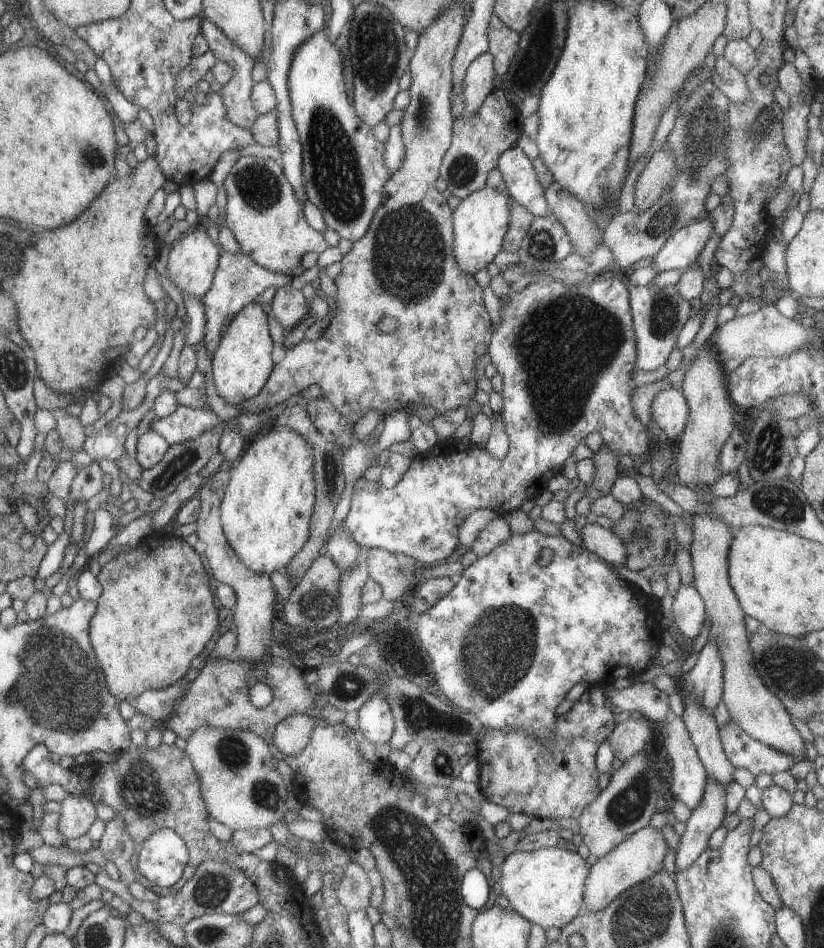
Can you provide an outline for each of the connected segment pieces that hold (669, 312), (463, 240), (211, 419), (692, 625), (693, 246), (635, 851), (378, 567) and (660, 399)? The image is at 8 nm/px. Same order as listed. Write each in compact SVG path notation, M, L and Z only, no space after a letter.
M652 282L646 286L627 284L631 316L637 341L638 360L636 360L636 367L638 370L654 372L654 370L666 365L670 353L676 348L682 328L690 318L692 310L690 300L682 298L676 286L678 284L668 284L664 288L658 288Z
M484 186L461 200L460 205L453 211L454 256L458 266L466 274L476 274L478 270L488 267L495 256L502 251L504 238L510 224L511 196L496 191L492 186Z
M180 405L171 416L152 420L150 430L166 438L172 446L194 441L200 434L214 430L220 422L220 416L212 409L194 409Z
M682 583L674 596L673 610L678 633L691 640L700 635L706 620L706 606L693 586Z
M712 216L698 220L674 232L665 246L652 258L652 267L662 273L673 269L686 270L697 262L706 243L714 233Z
M648 826L628 836L624 842L610 850L606 856L598 858L589 869L589 876L584 886L584 912L599 912L613 902L622 892L632 888L646 878L664 870L664 857L670 848L664 839L662 830Z
M372 548L368 550L368 574L383 589L383 599L397 601L402 597L408 586L414 586L414 581L408 580L400 572L400 563L396 554L383 549Z
M666 388L656 394L651 407L651 416L658 428L664 431L664 435L670 440L678 439L689 418L689 407L683 390L678 388Z

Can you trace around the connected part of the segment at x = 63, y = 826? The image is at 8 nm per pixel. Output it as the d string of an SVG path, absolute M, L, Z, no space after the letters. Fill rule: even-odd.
M84 795L68 796L60 805L60 834L67 840L86 835L97 819L95 805Z

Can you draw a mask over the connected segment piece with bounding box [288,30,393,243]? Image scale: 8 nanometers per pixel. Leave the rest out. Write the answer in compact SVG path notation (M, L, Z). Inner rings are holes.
M320 30L308 42L298 46L288 70L288 90L292 102L292 117L303 145L303 174L308 200L320 210L330 229L336 231L341 238L354 243L368 232L382 200L382 188L386 186L393 172L384 160L384 142L374 136L374 127L370 128L366 122L362 122L356 114L356 108L352 108L348 102L343 69L340 50Z

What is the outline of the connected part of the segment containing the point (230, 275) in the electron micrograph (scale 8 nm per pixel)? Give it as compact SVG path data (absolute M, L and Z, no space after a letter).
M224 250L222 252L219 268L216 270L213 286L210 291L202 298L204 312L206 312L206 330L204 330L204 346L208 351L208 356L213 359L214 350L218 348L218 342L222 340L222 334L226 331L228 324L234 320L242 308L245 308L260 298L263 292L274 286L276 288L291 285L293 278L284 274L271 272L262 266L258 266L248 254L232 254Z

